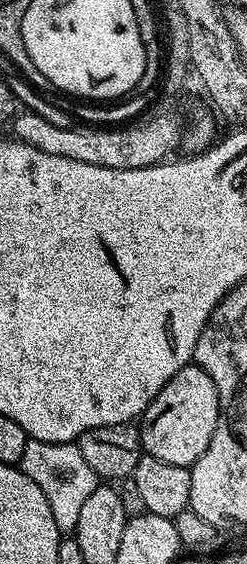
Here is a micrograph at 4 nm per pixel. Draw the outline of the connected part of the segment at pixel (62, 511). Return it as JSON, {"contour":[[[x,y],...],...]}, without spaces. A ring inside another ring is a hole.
{"contour":[[[29,438],[19,468],[23,474],[30,476],[30,480],[34,480],[34,484],[38,484],[38,488],[42,488],[42,496],[46,496],[50,504],[54,524],[58,524],[61,532],[75,531],[82,507],[86,505],[90,492],[94,492],[98,485],[97,474],[86,464],[77,443],[43,442]]]}

